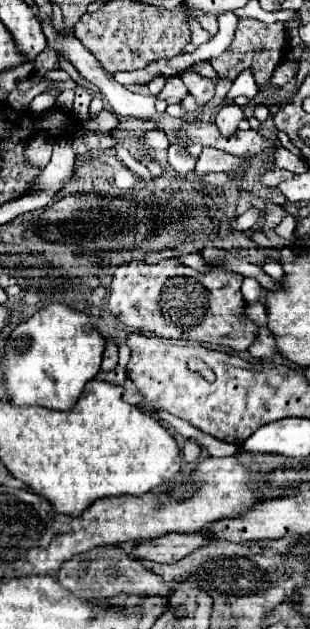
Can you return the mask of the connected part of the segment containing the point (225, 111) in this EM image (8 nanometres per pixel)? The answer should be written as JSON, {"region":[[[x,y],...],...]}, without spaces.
{"region":[[[225,104],[219,112],[217,112],[217,128],[223,136],[231,136],[237,130],[237,124],[243,120],[243,110],[237,104]]]}

